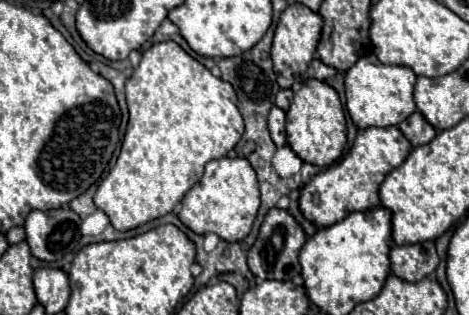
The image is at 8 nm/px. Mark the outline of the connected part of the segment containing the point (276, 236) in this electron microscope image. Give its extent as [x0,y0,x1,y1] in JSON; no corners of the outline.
[248,207,306,281]

